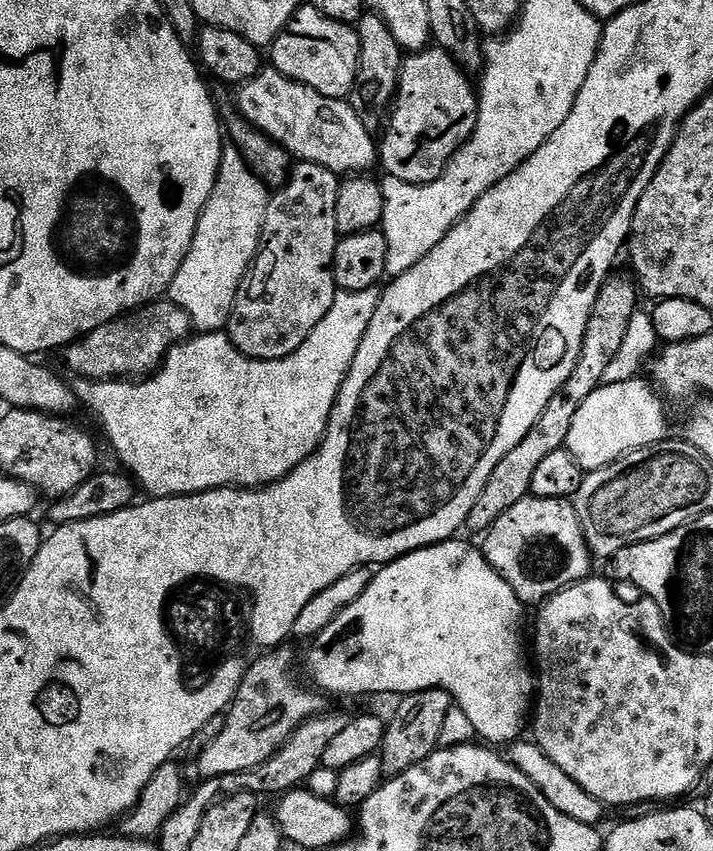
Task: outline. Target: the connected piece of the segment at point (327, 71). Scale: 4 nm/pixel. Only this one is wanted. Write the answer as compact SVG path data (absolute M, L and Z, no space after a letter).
M301 6L287 28L270 46L271 67L299 84L318 90L326 98L344 100L351 93L358 66L358 36L351 24L343 24L334 18L326 18L317 8Z

